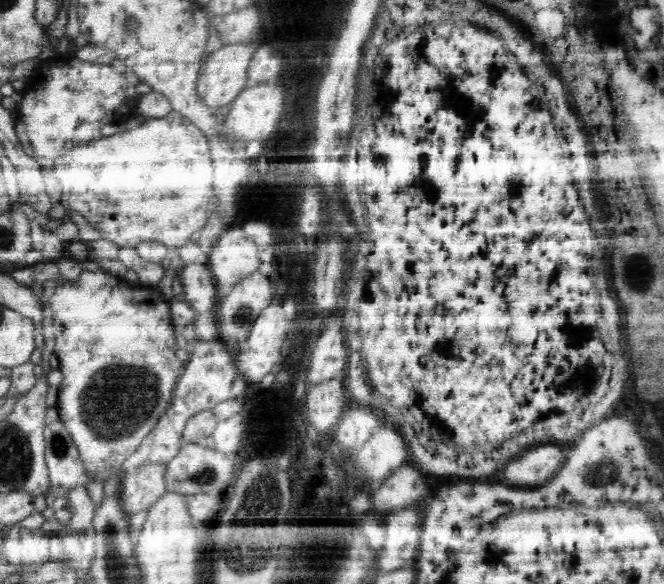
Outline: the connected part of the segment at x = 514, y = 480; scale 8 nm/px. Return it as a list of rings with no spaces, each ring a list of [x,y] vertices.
[[[546,444],[526,452],[520,460],[510,462],[504,468],[504,480],[510,484],[534,484],[552,478],[564,464],[564,454],[558,446]]]

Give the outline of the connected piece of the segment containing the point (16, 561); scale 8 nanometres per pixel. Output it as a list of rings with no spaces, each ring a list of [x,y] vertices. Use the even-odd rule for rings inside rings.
[[[24,527],[10,528],[3,536],[2,561],[14,567],[35,567],[50,558],[48,536],[40,534],[40,530]],[[10,530],[16,530],[10,534]]]

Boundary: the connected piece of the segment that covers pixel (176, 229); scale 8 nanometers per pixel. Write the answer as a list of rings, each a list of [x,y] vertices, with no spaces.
[[[172,110],[162,118],[146,120],[146,122],[142,124],[128,124],[124,134],[118,133],[116,136],[100,138],[100,140],[92,140],[92,142],[71,144],[67,148],[67,152],[64,156],[60,156],[58,160],[55,160],[56,174],[58,174],[58,178],[60,178],[60,182],[62,182],[62,188],[64,188],[64,194],[62,194],[64,207],[80,213],[82,217],[88,221],[90,226],[101,232],[102,238],[116,243],[119,248],[129,247],[136,249],[138,244],[141,244],[142,242],[153,242],[153,240],[154,242],[164,244],[171,250],[178,249],[184,244],[187,244],[190,236],[192,236],[194,232],[198,232],[198,230],[206,226],[206,222],[208,222],[208,218],[210,218],[210,214],[212,214],[212,210],[214,210],[214,206],[216,206],[214,190],[208,188],[208,186],[212,184],[212,182],[210,182],[210,176],[212,176],[210,145],[205,136],[197,136],[195,134],[195,128],[194,124],[192,124],[185,116]]]

